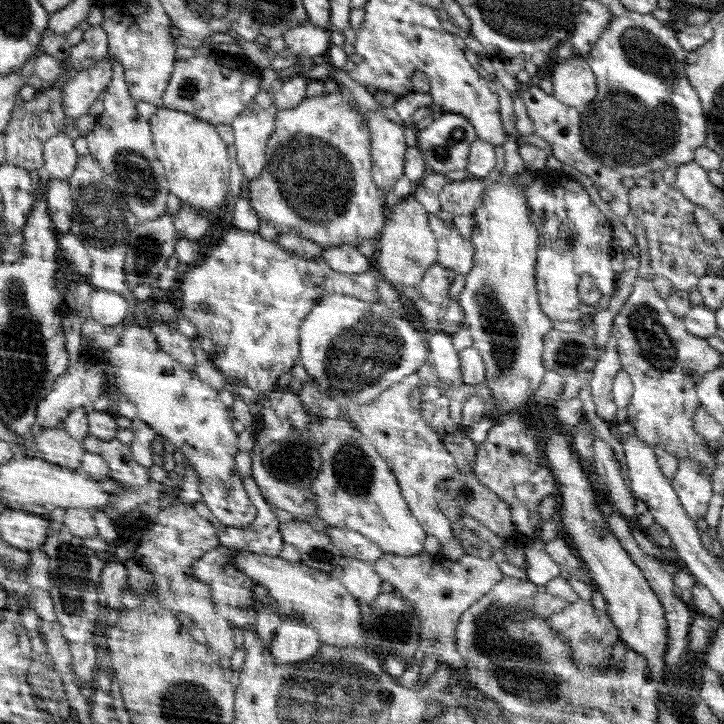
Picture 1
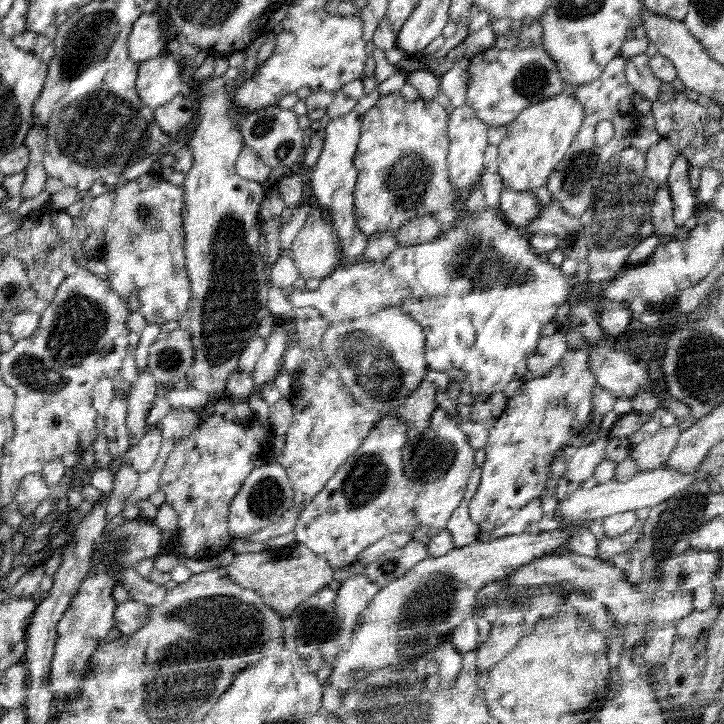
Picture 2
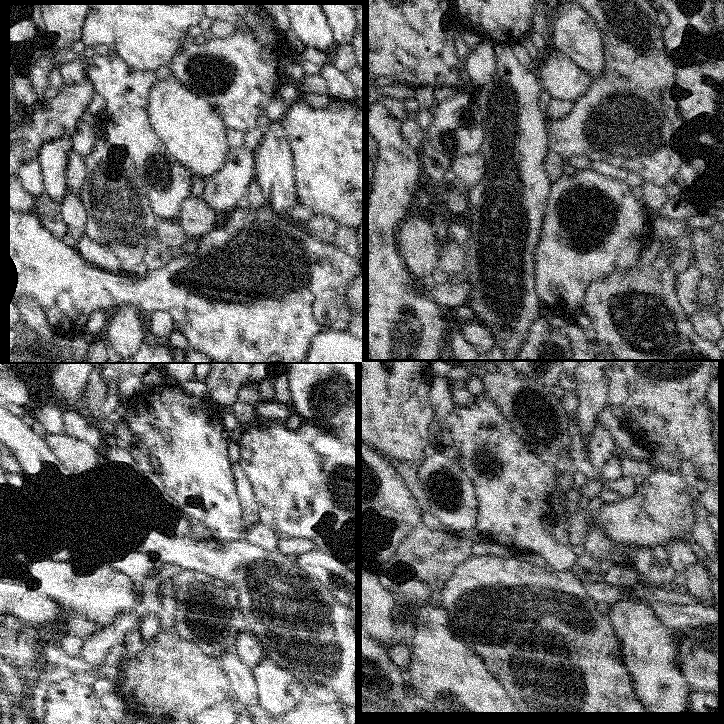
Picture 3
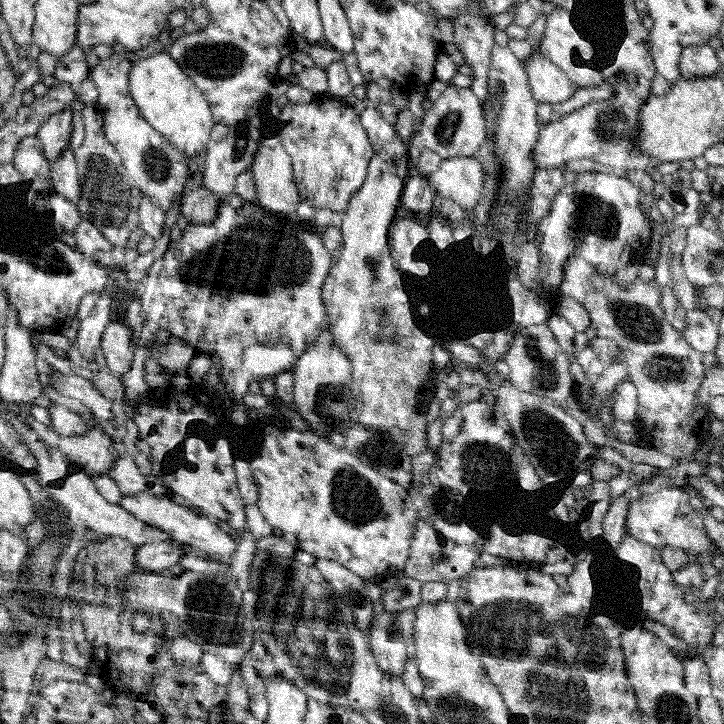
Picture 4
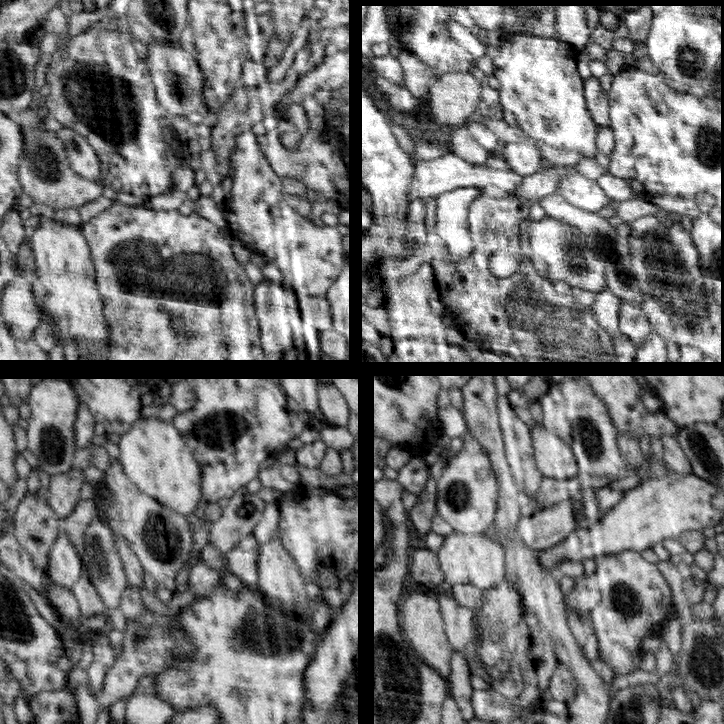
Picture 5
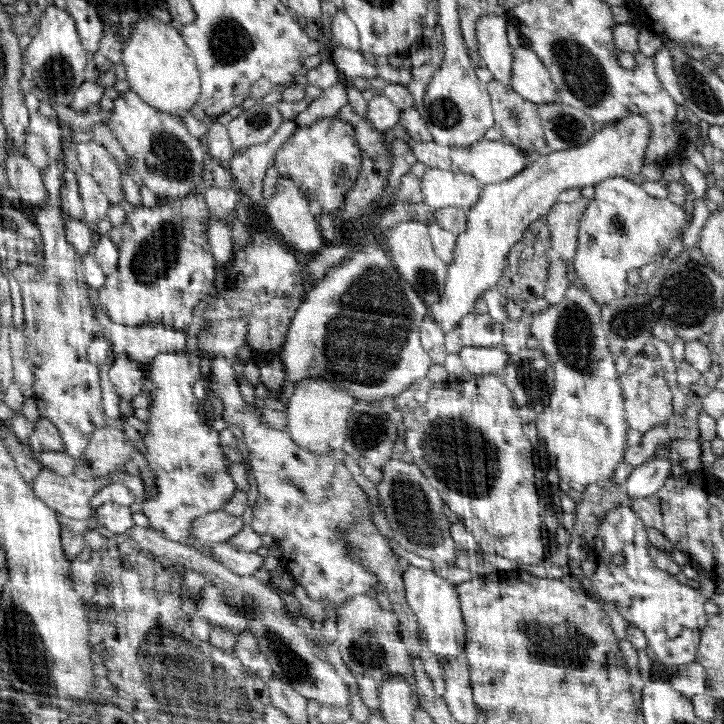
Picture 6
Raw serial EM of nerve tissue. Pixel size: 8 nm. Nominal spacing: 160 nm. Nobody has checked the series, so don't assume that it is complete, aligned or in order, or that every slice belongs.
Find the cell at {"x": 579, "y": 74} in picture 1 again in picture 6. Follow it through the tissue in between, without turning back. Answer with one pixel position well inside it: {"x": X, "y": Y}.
{"x": 530, "y": 78}

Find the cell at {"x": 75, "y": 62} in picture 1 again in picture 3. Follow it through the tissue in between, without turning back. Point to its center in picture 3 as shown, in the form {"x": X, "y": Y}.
{"x": 46, "y": 120}

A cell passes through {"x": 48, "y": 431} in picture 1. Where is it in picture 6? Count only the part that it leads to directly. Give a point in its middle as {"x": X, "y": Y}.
{"x": 109, "y": 448}

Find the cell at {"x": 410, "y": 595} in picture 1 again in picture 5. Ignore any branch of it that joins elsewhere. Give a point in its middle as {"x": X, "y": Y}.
{"x": 46, "y": 176}

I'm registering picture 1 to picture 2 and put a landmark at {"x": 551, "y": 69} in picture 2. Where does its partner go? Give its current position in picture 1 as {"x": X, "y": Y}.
{"x": 172, "y": 69}

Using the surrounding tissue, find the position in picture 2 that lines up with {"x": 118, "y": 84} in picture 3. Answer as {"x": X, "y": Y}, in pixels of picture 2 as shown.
{"x": 614, "y": 80}

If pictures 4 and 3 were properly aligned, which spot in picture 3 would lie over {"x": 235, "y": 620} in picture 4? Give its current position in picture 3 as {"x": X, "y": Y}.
{"x": 228, "y": 622}

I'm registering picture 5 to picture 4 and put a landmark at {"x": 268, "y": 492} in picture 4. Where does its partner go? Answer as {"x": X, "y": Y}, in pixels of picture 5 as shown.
{"x": 626, "y": 135}

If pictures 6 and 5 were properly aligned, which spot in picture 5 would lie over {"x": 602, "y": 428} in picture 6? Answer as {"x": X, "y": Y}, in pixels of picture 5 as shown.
{"x": 227, "y": 63}

